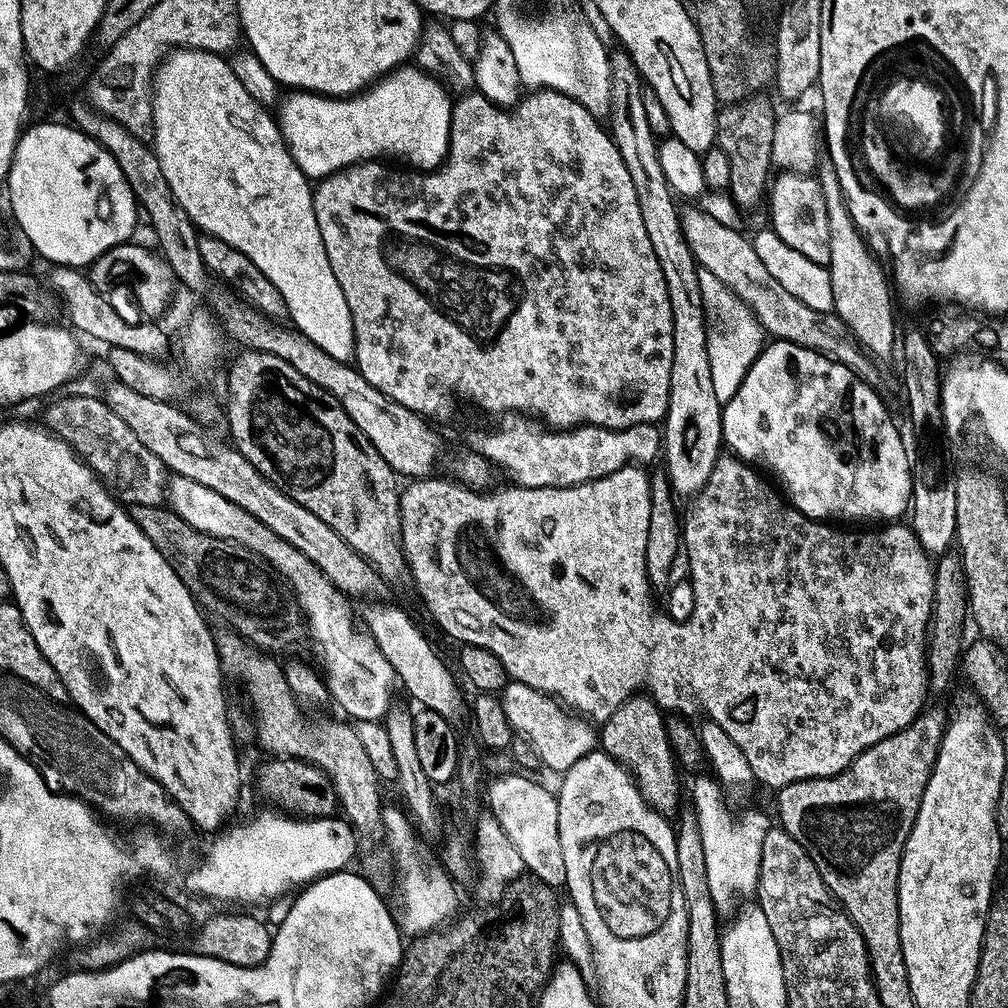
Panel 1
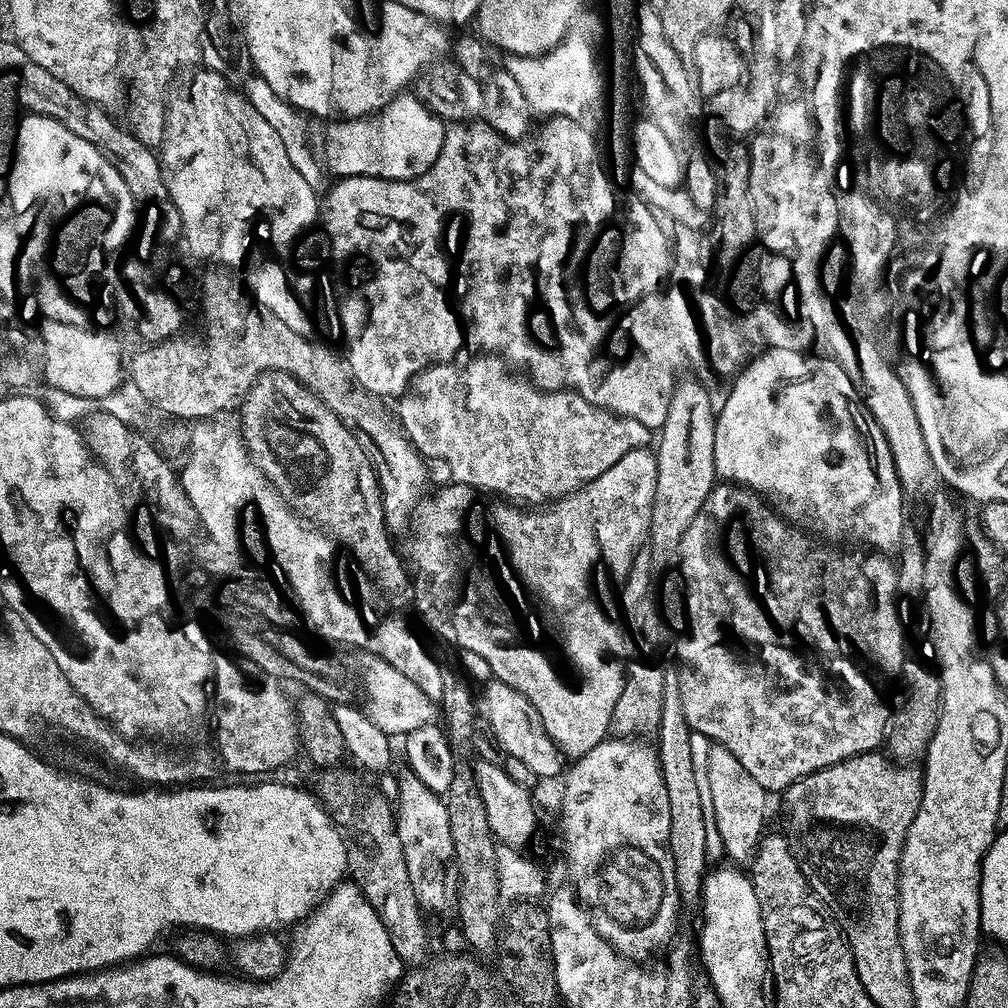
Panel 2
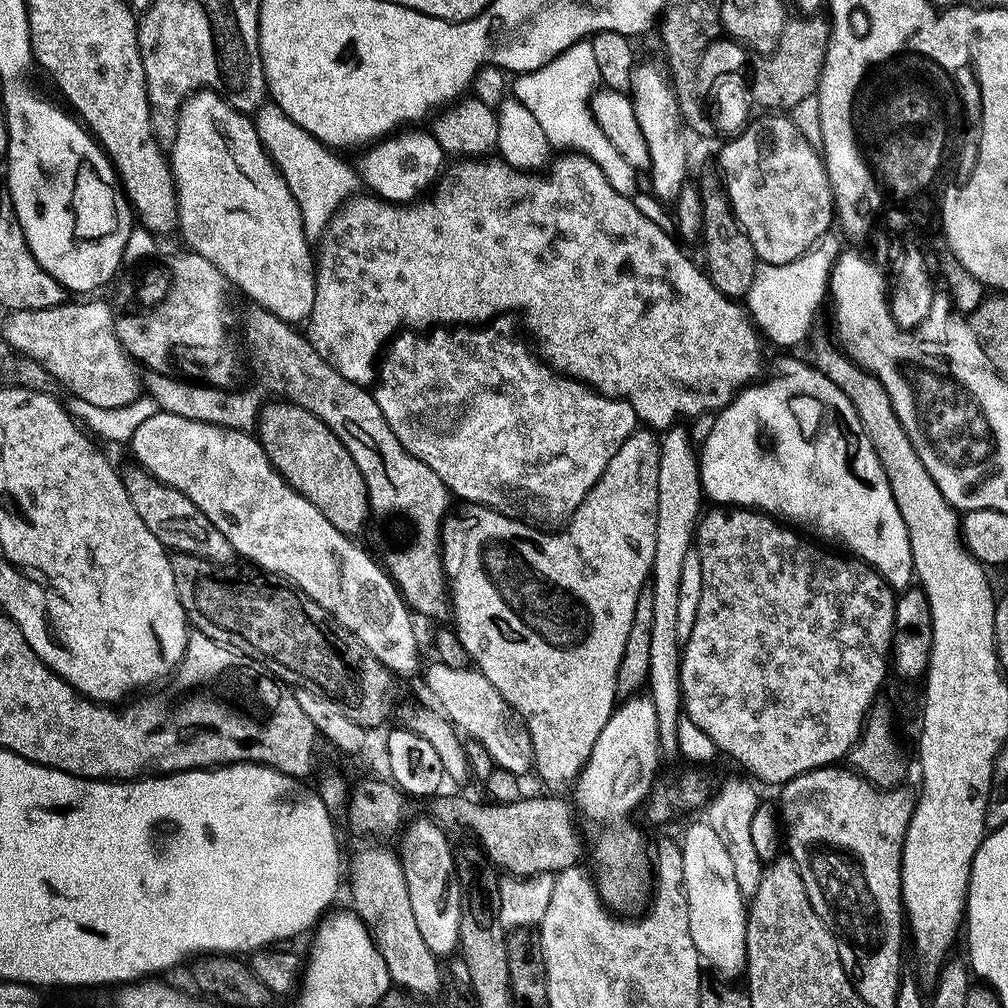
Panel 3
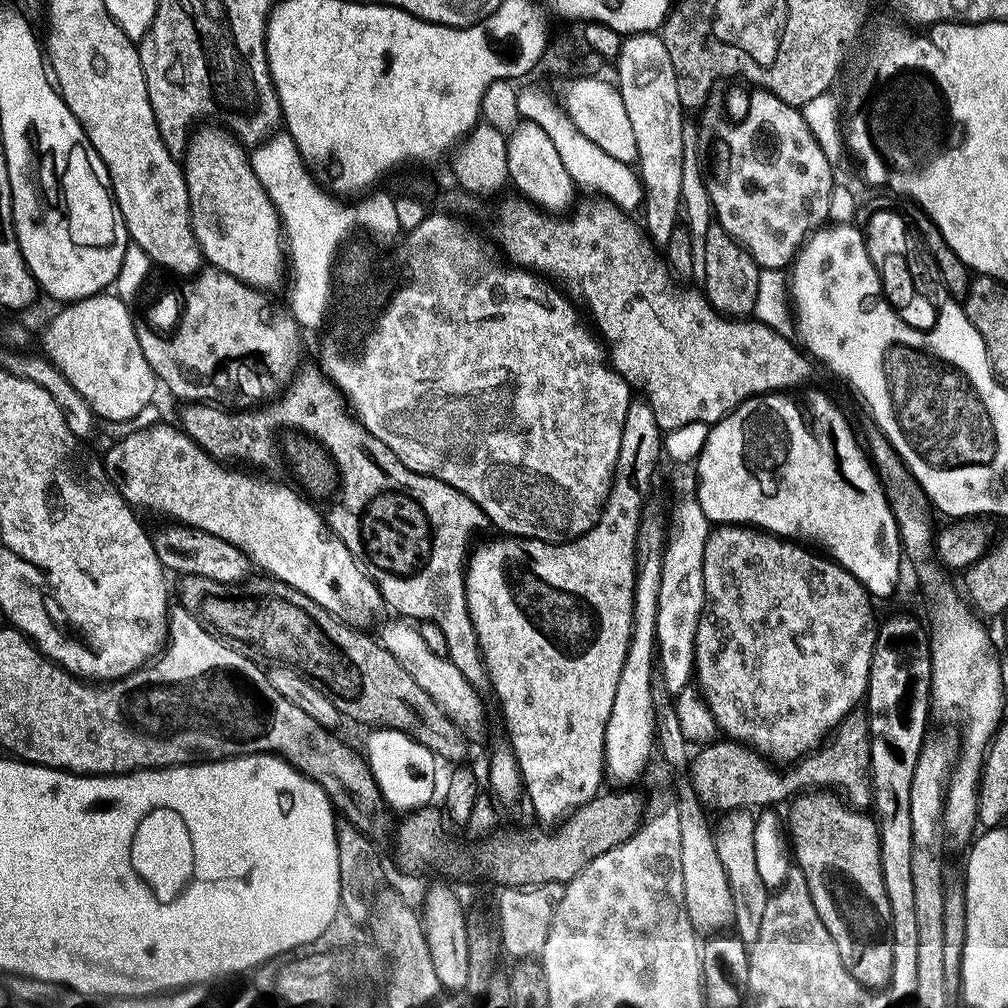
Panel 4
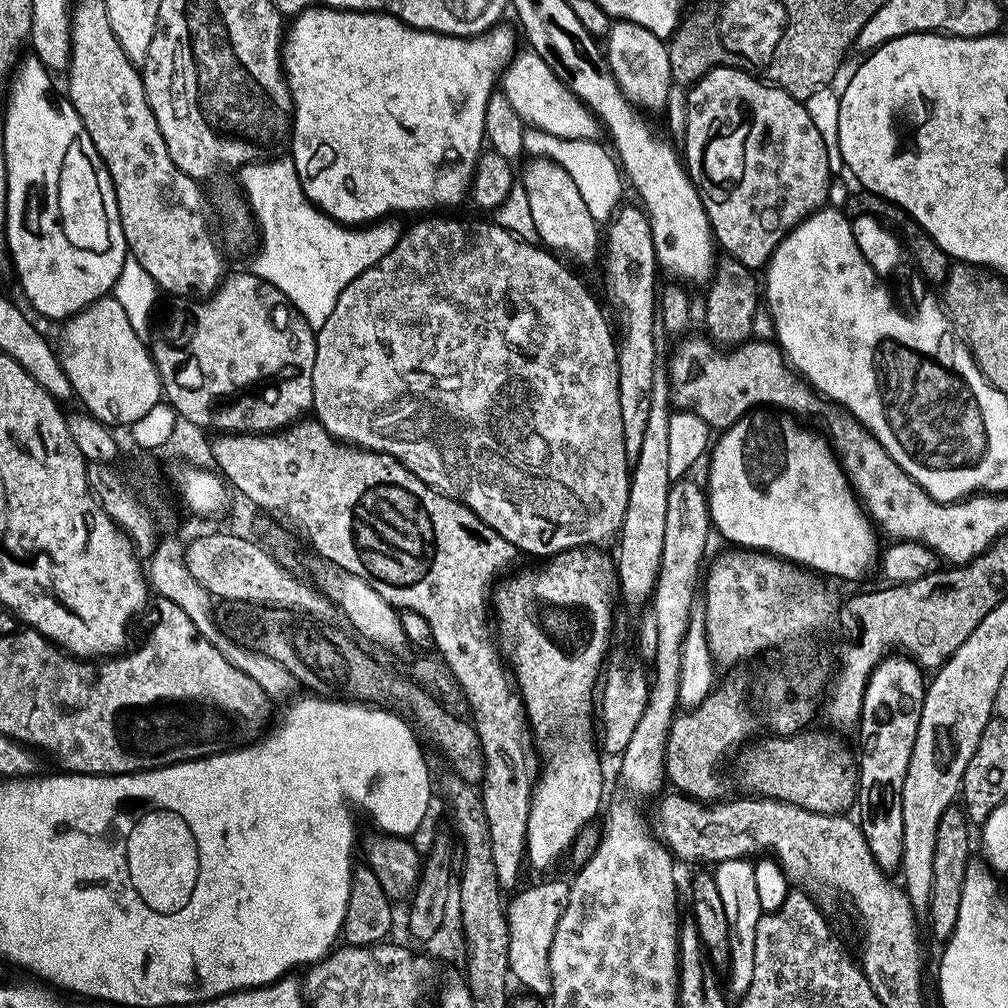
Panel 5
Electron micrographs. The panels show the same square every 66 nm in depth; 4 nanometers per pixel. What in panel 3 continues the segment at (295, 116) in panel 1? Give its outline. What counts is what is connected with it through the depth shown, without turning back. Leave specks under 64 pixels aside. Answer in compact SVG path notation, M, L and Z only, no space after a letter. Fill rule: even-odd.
M404 130L375 146L358 163L358 176L369 184L377 197L389 203L405 205L421 199L441 179L446 153L435 135L420 130ZM429 187L429 188L428 188ZM428 188L428 189L427 189ZM426 191L426 192L424 192ZM424 192L424 193L423 193Z

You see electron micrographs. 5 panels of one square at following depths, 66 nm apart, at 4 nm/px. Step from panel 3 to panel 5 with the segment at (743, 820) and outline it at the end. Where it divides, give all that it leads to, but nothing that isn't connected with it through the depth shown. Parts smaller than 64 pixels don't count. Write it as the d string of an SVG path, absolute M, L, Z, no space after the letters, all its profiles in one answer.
M737 858L734 860L724 860L722 863L715 865L714 875L716 881L718 882L718 894L722 894L722 906L726 906L726 918L730 922L730 930L732 931L732 943L730 945L730 967L727 969L728 972L728 984L727 987L730 989L732 987L732 992L736 995L736 998L743 998L744 995L750 990L750 986L754 982L754 954L756 953L756 939L758 938L758 922L766 914L762 908L761 899L758 898L758 889L757 889L757 879L755 877L755 868L756 865L751 859L748 858Z

